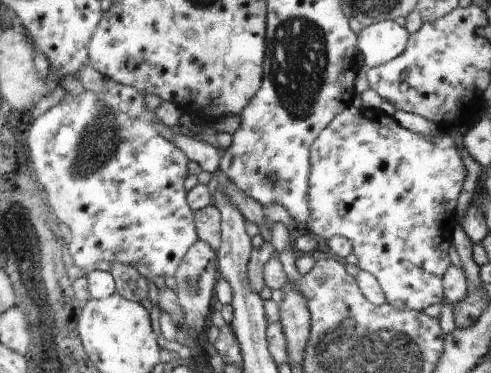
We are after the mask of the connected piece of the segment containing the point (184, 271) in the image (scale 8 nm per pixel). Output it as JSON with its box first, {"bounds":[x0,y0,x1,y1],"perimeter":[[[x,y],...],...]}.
{"bounds":[174,239,218,344],"perimeter":[[[199,239],[188,249],[188,253],[184,255],[184,259],[180,261],[178,269],[176,269],[177,287],[174,289],[178,303],[184,311],[184,325],[178,328],[178,337],[175,341],[185,344],[188,337],[199,337],[200,333],[206,329],[206,315],[210,313],[210,305],[212,305],[212,297],[215,295],[215,285],[218,273],[218,256],[215,251],[210,249],[208,243],[204,243]]]}

